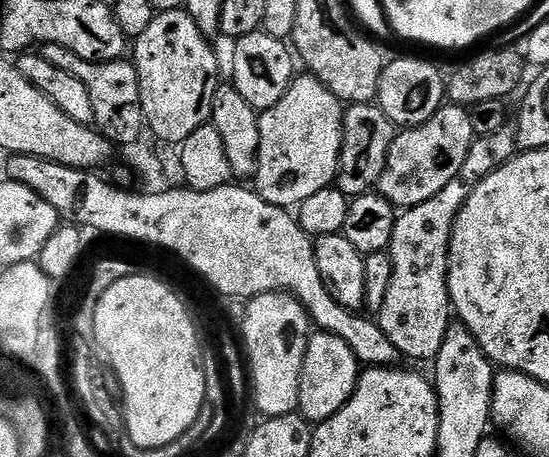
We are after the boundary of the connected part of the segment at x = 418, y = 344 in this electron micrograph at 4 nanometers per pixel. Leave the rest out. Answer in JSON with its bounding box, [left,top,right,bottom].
[377,127,516,363]

